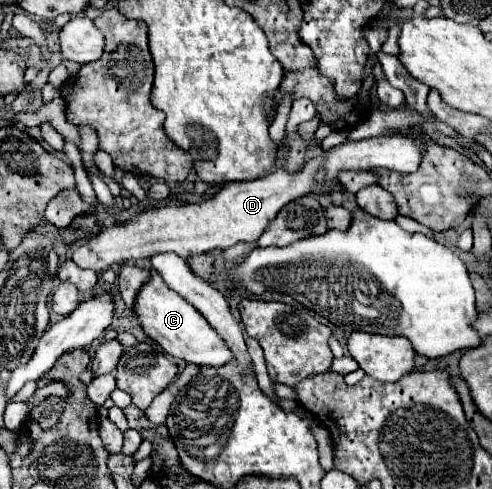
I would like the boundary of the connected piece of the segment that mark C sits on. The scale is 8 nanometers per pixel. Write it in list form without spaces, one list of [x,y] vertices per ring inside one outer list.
[[[152,271],[152,279],[140,287],[140,295],[136,297],[136,307],[132,307],[132,311],[146,337],[156,341],[168,355],[176,359],[184,359],[186,363],[200,367],[222,367],[232,359],[232,351],[228,349],[224,339],[186,299],[180,299],[180,295],[176,295],[164,283],[164,279],[156,275],[156,271]]]

